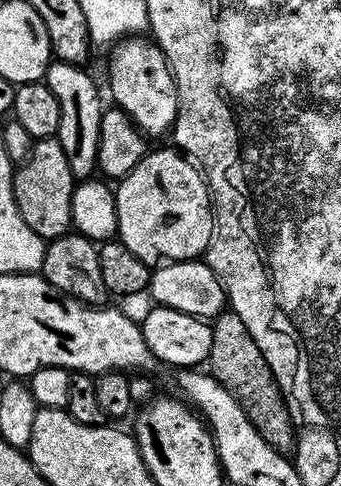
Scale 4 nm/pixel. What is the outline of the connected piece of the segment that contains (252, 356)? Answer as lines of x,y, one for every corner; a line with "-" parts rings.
223,310
213,320
208,371
238,398
247,417
256,425
260,437
264,437
264,441
268,441
274,451
289,456
296,442
294,420
290,417
278,382
274,380
272,369
268,369
260,349
256,349
256,341
252,341
252,333
248,333
244,321
240,321
235,311

